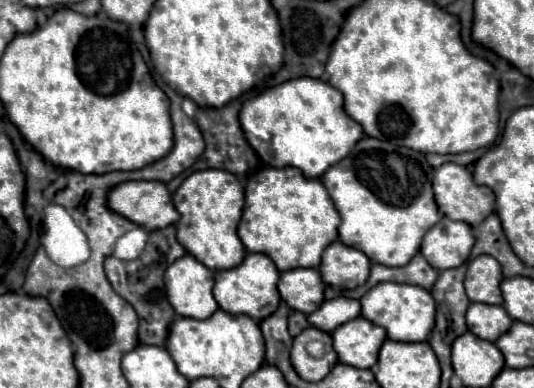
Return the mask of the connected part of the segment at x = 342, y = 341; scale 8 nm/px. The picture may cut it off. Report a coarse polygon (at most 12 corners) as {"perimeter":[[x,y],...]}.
{"perimeter":[[356,317],[332,331],[338,359],[370,369],[386,341]]}

